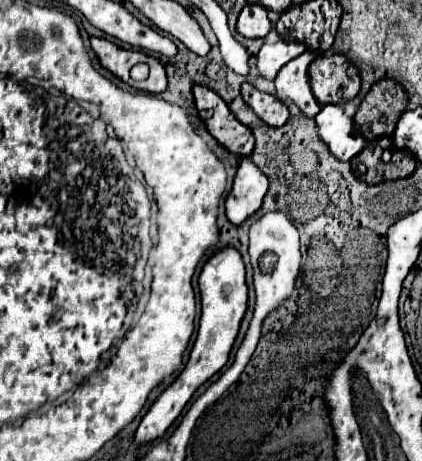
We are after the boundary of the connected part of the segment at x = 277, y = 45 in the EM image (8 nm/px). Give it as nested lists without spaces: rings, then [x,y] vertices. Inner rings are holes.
[[[278,40],[274,44],[264,42],[264,46],[258,52],[258,72],[262,78],[266,80],[274,80],[278,70],[288,64],[292,58],[300,56],[306,50],[304,44],[300,42],[286,42],[286,40]]]

